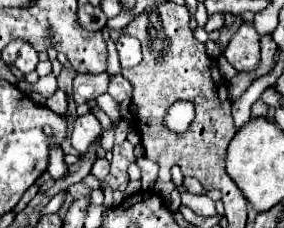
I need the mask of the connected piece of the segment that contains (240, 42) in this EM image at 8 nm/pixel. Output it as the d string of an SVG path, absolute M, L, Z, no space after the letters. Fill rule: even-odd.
M244 22L244 26L230 40L224 56L238 72L252 72L260 64L258 52L258 32L254 22Z

